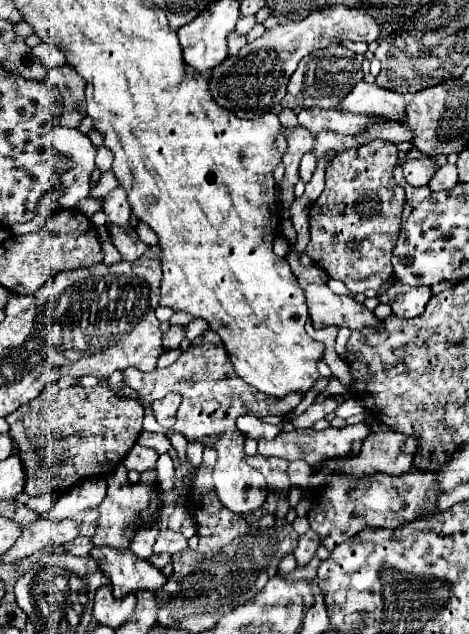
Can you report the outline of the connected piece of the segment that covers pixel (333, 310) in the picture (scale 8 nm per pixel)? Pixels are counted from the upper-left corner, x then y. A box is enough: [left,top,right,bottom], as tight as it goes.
[305,284,381,330]

